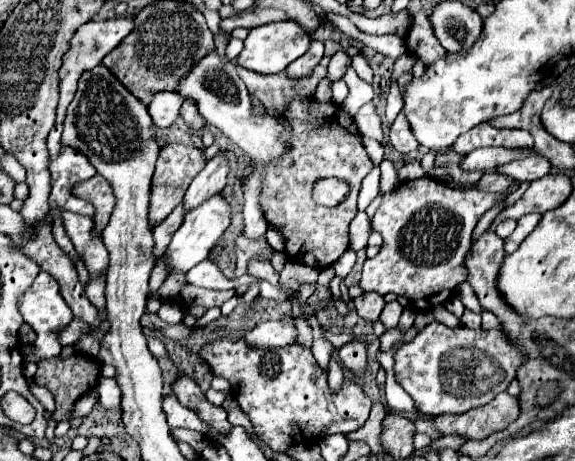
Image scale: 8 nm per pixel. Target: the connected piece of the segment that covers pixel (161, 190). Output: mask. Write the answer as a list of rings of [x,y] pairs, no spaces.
[[[165,144],[159,152],[155,174],[153,174],[153,188],[151,188],[151,208],[149,208],[149,222],[151,226],[157,226],[185,196],[185,190],[189,188],[189,182],[197,176],[197,172],[205,166],[205,158],[201,156],[201,150],[195,146],[183,146],[183,144]]]

